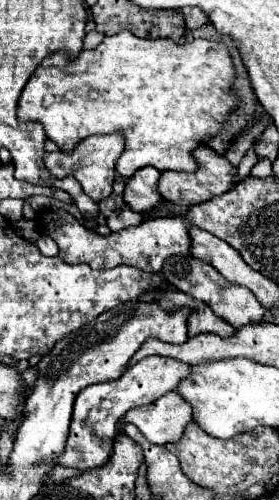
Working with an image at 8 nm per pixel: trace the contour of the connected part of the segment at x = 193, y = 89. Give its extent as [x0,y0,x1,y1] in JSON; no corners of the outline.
[17,31,241,179]

